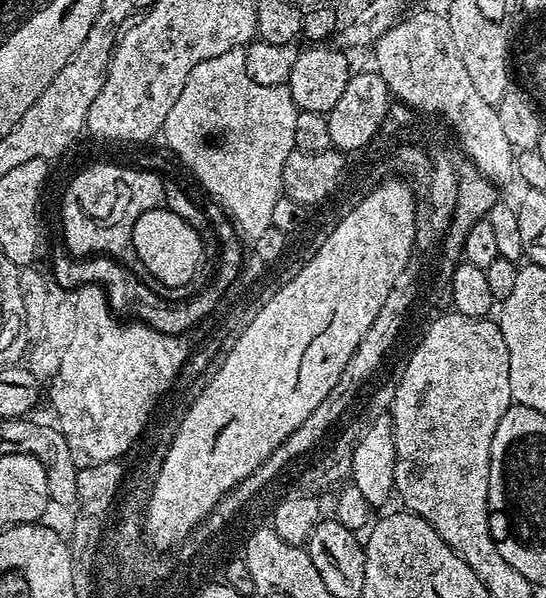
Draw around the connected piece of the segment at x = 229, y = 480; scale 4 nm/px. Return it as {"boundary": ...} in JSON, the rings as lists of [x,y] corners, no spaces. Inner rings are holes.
{"boundary":[[[389,178],[384,182],[377,184],[376,188],[367,193],[360,202],[359,206],[352,211],[353,216],[347,217],[345,224],[340,224],[336,228],[329,228],[327,234],[322,239],[322,245],[317,249],[313,257],[307,261],[300,271],[299,276],[287,283],[275,296],[271,302],[263,306],[259,310],[259,314],[251,320],[251,324],[243,330],[239,336],[239,340],[235,342],[229,353],[223,356],[222,364],[218,366],[217,373],[214,371],[210,380],[206,382],[206,388],[201,396],[194,400],[189,409],[185,413],[185,417],[178,426],[177,436],[174,438],[175,447],[169,452],[169,460],[167,461],[163,473],[162,481],[159,487],[154,491],[154,502],[149,521],[159,531],[159,539],[164,544],[169,544],[170,538],[178,536],[179,530],[184,530],[189,524],[196,525],[199,518],[206,517],[211,514],[213,505],[219,501],[233,489],[233,485],[243,482],[249,474],[271,454],[273,450],[289,435],[295,433],[303,422],[314,413],[315,408],[319,406],[323,398],[330,394],[334,389],[339,376],[343,374],[343,370],[347,366],[347,362],[351,358],[351,354],[355,354],[355,346],[359,346],[359,342],[363,338],[363,334],[367,334],[367,330],[371,330],[371,322],[375,322],[375,314],[379,314],[379,310],[383,310],[383,302],[387,302],[387,294],[391,293],[395,286],[395,278],[403,271],[410,267],[409,252],[414,251],[415,230],[416,230],[416,210],[417,202],[415,192],[412,187],[408,188],[397,178]]]}

